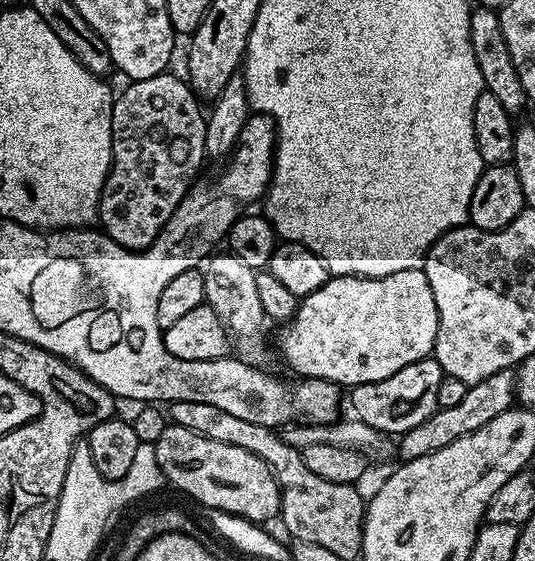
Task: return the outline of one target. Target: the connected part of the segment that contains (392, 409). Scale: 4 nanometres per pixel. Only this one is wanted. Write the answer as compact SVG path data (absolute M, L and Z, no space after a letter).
M434 357L419 359L406 369L398 369L394 377L386 377L382 381L363 383L351 388L352 407L355 418L383 432L385 436L399 437L404 432L414 429L414 425L422 425L426 417L430 417L438 407L438 385L442 385L444 371Z

